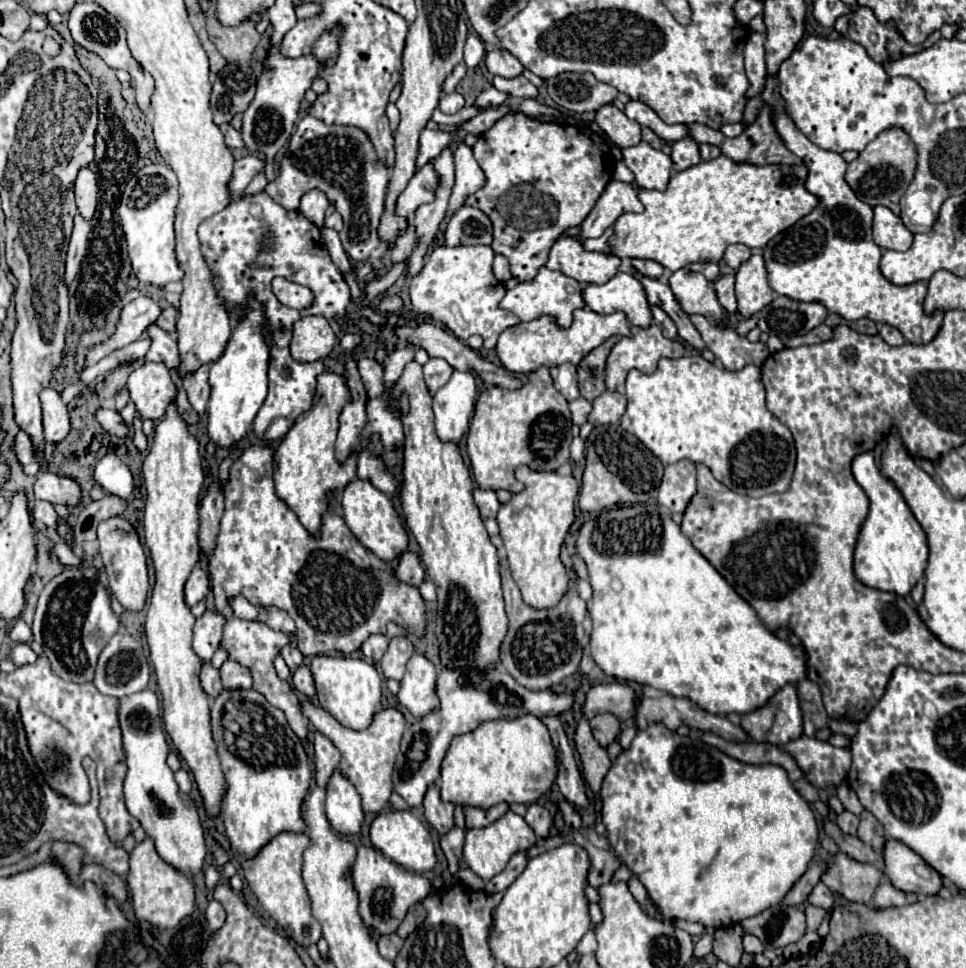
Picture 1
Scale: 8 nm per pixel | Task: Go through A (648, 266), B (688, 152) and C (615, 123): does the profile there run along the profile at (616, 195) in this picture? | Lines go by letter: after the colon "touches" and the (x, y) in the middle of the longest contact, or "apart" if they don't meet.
A: apart
B: apart
C: apart

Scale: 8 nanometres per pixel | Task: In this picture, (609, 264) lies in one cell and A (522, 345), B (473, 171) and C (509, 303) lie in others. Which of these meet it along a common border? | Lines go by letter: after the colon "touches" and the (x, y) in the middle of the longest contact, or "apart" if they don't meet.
A: apart
B: apart
C: touches (564, 273)

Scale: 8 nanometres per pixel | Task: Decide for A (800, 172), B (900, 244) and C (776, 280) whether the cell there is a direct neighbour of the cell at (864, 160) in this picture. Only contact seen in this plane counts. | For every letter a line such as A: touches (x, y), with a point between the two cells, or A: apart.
A: apart
B: touches (887, 208)
C: touches (853, 190)

